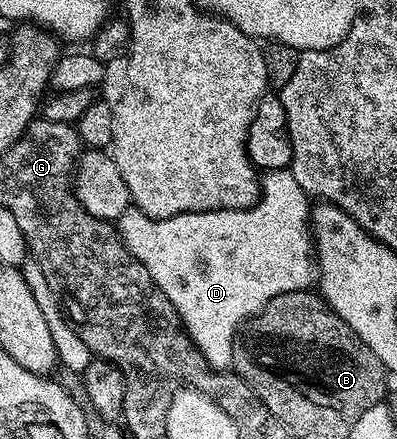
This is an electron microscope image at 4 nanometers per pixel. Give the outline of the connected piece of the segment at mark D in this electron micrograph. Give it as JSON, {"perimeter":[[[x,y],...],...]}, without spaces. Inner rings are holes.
{"perimeter":[[[291,169],[270,170],[260,178],[260,199],[254,205],[245,210],[211,210],[210,212],[186,212],[178,216],[169,218],[151,218],[146,216],[146,212],[130,208],[118,220],[118,229],[121,238],[123,238],[129,252],[143,264],[146,272],[154,276],[154,284],[162,288],[162,292],[174,304],[178,316],[184,321],[184,327],[188,330],[188,337],[191,345],[196,346],[206,356],[208,365],[216,371],[227,371],[232,366],[232,357],[234,356],[234,340],[239,334],[241,326],[249,318],[261,310],[274,296],[282,296],[286,292],[298,292],[299,290],[312,290],[318,282],[318,267],[316,265],[316,255],[314,253],[314,239],[312,237],[312,228],[310,225],[310,199],[308,193],[294,180]]]}

